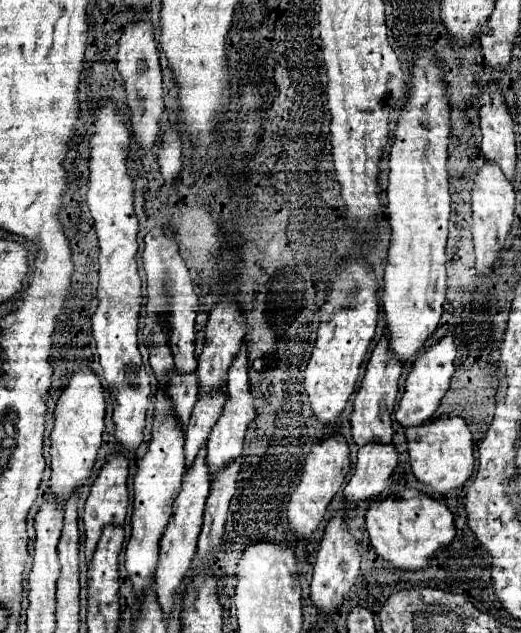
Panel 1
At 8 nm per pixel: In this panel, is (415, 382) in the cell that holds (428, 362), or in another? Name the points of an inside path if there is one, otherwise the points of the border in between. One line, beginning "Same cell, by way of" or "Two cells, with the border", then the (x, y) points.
Same cell, by way of (419, 369)

